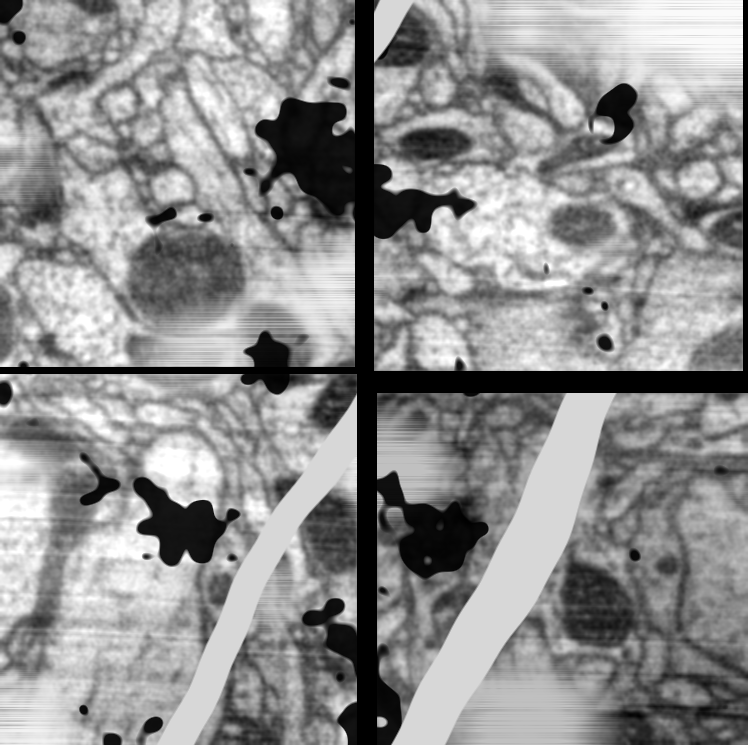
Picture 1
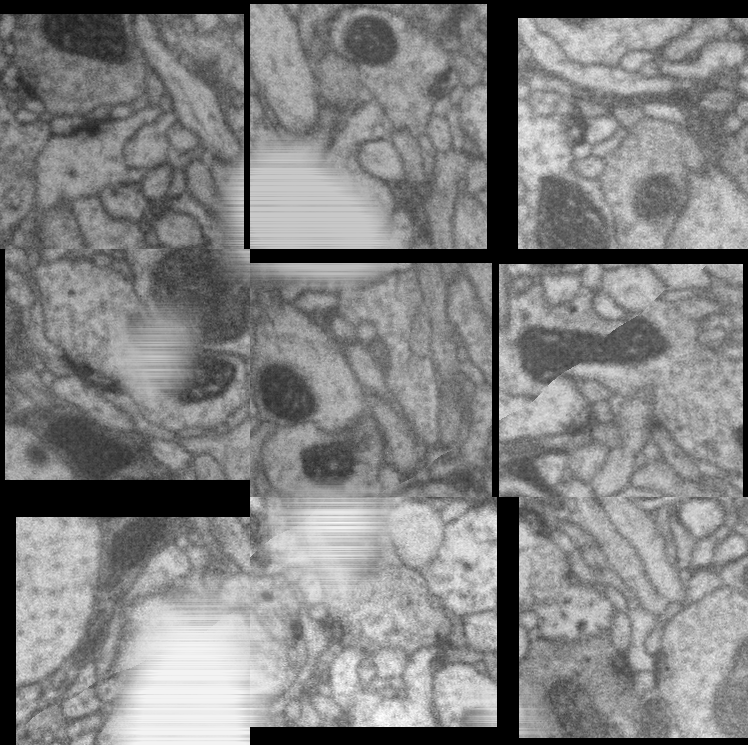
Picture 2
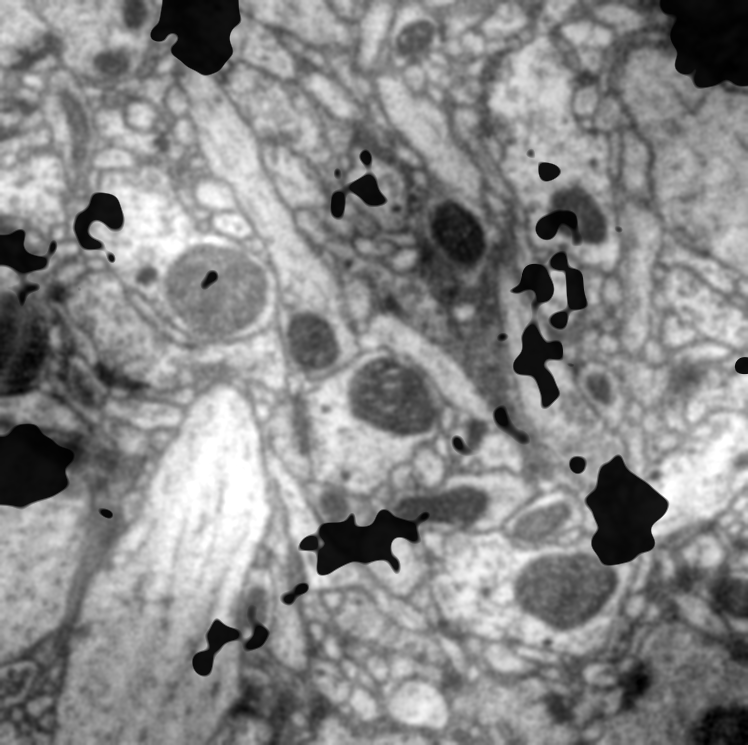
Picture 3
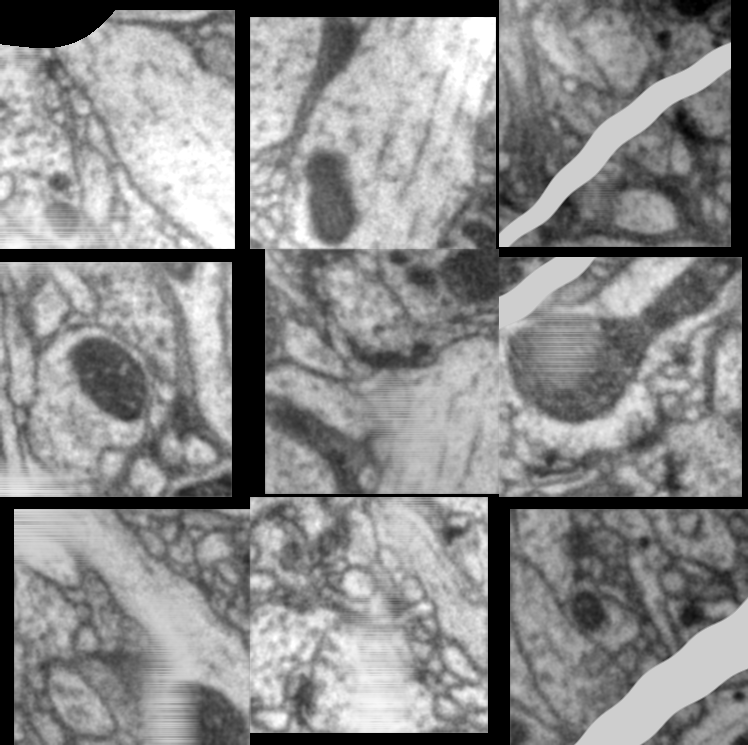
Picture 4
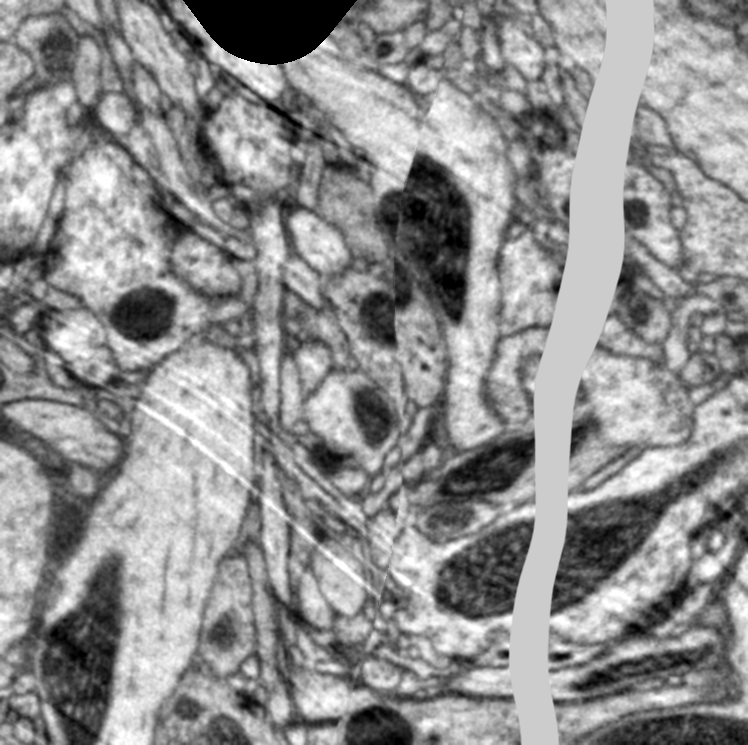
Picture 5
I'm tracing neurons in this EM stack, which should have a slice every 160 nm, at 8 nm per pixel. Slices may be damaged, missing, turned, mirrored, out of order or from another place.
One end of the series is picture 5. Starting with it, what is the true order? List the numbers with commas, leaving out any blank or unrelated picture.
5, 4, 3, 1, 2

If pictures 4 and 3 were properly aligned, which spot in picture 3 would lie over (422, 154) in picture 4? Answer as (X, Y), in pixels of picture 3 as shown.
(183, 643)

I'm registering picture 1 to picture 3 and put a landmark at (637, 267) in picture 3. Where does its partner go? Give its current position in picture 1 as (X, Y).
(661, 671)

